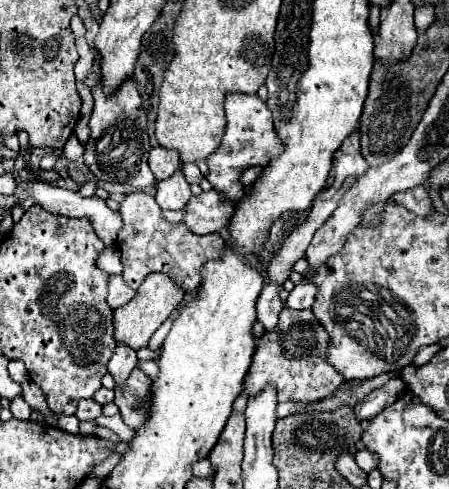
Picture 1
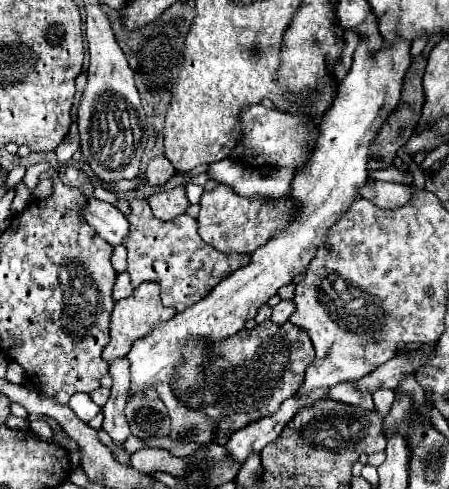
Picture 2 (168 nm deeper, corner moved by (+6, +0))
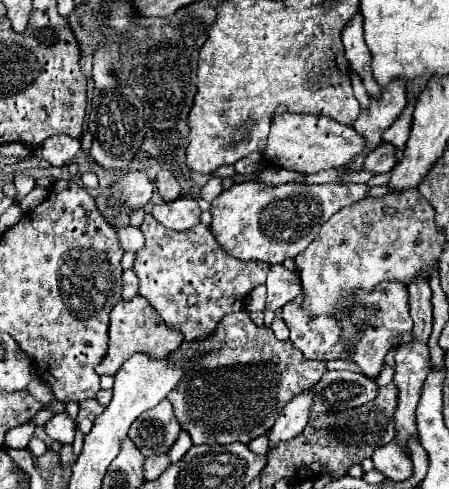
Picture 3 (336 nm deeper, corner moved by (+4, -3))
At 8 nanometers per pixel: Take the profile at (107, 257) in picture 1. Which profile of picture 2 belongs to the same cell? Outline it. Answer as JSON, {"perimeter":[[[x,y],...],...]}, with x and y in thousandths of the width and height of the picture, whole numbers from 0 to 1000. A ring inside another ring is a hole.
{"perimeter":[[[258,503],[254,515],[249,515],[245,536],[249,536],[258,556],[276,556],[281,552],[281,507],[276,503]]]}

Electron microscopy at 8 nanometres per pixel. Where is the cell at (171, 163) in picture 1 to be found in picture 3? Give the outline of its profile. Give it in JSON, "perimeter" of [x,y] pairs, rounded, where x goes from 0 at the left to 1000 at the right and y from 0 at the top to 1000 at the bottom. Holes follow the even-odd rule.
{"perimeter":[[[356,350],[347,362],[347,387],[361,399],[361,407],[374,411],[392,411],[401,403],[401,378],[392,370],[392,362],[379,358],[379,350]]]}

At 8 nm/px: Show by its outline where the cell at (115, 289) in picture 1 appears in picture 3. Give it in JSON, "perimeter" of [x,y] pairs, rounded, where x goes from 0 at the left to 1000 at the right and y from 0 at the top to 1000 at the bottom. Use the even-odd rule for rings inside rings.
{"perimeter":[[[294,550],[276,554],[276,579],[272,579],[272,611],[290,616],[294,607],[307,603],[307,566]]]}

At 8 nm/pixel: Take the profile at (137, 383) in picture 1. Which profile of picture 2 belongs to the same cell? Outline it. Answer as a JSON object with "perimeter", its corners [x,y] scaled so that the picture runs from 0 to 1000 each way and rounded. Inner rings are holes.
{"perimeter":[[[325,793],[325,802],[285,814],[281,859],[290,867],[290,883],[312,900],[379,888],[374,838],[343,793]]]}

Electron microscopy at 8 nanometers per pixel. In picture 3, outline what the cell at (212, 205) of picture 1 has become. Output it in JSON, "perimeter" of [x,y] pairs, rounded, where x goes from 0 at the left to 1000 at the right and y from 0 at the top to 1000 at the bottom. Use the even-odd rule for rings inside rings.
{"perimeter":[[[539,370],[503,387],[472,411],[472,476],[494,509],[530,530],[570,530],[592,538],[628,538],[641,526],[659,526],[668,513],[704,489],[713,464],[762,423],[775,423],[802,411],[820,395],[820,378],[673,378],[673,374],[633,374],[633,378],[592,378],[579,370]]]}

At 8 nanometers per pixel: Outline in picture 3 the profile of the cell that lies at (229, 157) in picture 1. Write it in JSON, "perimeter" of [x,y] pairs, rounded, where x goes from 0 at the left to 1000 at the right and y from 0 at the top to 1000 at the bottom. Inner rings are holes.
{"perimeter":[[[610,235],[597,297],[584,309],[588,325],[610,342],[633,342],[673,354],[708,354],[717,346],[766,346],[793,317],[815,309],[815,284],[797,276],[784,260],[748,252],[744,243],[717,235]]]}

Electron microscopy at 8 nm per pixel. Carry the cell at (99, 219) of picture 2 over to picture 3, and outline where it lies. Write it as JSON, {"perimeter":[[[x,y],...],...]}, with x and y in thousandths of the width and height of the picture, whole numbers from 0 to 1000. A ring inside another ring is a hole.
{"perimeter":[[[263,464],[258,468],[272,509],[276,513],[312,513],[312,505],[321,505],[321,481],[307,464]]]}

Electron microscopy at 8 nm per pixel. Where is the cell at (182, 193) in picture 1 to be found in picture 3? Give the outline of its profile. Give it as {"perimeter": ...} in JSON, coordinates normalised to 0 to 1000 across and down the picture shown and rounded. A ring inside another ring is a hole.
{"perimeter":[[[401,403],[383,415],[361,415],[339,423],[339,440],[383,472],[419,472],[445,456],[445,423],[423,403]]]}

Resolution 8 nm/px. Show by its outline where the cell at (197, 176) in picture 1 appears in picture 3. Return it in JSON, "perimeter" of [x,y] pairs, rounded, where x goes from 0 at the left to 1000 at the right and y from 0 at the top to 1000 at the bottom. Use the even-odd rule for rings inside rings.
{"perimeter":[[[468,362],[468,370],[450,382],[450,407],[459,407],[463,415],[472,415],[494,391],[499,391],[494,366],[490,362]]]}

